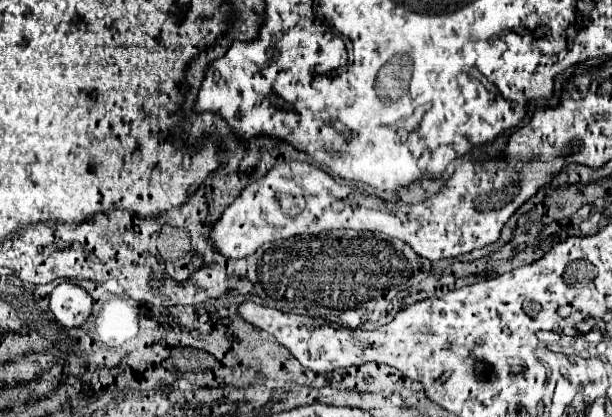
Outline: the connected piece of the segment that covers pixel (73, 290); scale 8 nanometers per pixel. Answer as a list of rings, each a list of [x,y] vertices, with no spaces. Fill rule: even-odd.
[[[64,281],[50,293],[50,311],[64,329],[80,329],[92,317],[92,297],[84,287]]]

